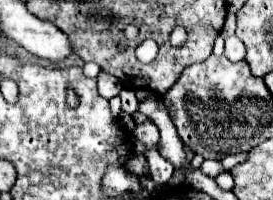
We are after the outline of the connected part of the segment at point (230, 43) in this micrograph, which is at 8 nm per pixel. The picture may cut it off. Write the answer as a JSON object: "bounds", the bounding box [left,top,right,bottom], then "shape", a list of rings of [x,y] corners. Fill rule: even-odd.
{"bounds":[223,35,245,61],"shape":[[[235,35],[225,39],[225,53],[223,53],[229,61],[241,61],[245,57],[245,45],[241,39],[237,39]]]}

